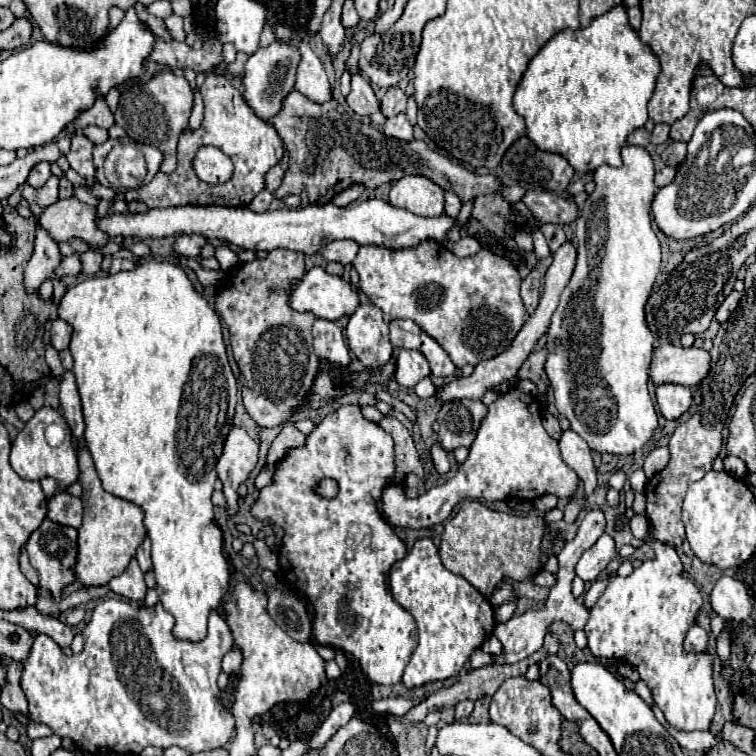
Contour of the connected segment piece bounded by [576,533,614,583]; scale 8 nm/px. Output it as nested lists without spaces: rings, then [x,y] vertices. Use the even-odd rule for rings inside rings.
[[[602,535],[578,561],[576,565],[576,575],[582,579],[582,581],[592,581],[596,579],[604,569],[606,565],[614,559],[614,541],[610,535]]]

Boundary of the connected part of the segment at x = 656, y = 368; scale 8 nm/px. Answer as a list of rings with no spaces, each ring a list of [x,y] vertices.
[[[666,343],[662,347],[654,347],[652,363],[650,363],[650,383],[676,383],[684,387],[698,385],[710,369],[710,355],[704,349],[696,347],[678,347]]]

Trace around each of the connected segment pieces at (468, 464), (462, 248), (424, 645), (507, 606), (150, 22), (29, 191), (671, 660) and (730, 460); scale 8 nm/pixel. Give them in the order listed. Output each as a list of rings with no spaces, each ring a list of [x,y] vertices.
[[[512,389],[508,393],[500,393],[500,397],[488,405],[488,413],[480,423],[480,429],[476,433],[476,439],[470,447],[470,455],[464,463],[460,463],[458,473],[446,481],[444,485],[432,487],[424,495],[416,499],[408,499],[404,495],[404,489],[396,483],[386,485],[382,493],[382,513],[386,515],[386,521],[392,527],[412,527],[412,529],[424,529],[432,527],[440,521],[444,521],[456,503],[464,499],[476,499],[476,501],[534,501],[540,495],[552,493],[556,497],[572,497],[574,489],[578,485],[578,475],[574,473],[572,467],[568,467],[562,457],[560,457],[560,447],[558,441],[554,441],[544,425],[542,425],[542,405],[538,403],[536,397],[530,393],[524,393],[520,389]]]
[[[462,237],[458,243],[450,243],[448,249],[454,251],[458,257],[472,257],[480,251],[480,243],[474,237]]]
[[[418,539],[408,555],[392,565],[390,591],[394,599],[410,611],[418,625],[418,647],[412,653],[402,677],[402,683],[408,689],[458,675],[470,653],[494,631],[494,611],[490,601],[464,577],[450,573],[442,565],[432,539]]]
[[[507,602],[501,605],[498,609],[495,609],[495,620],[498,623],[503,623],[508,621],[516,610],[515,602]]]
[[[136,3],[134,9],[136,9],[138,17],[140,17],[140,19],[142,19],[150,29],[152,29],[154,35],[158,35],[160,39],[164,39],[166,43],[172,41],[172,35],[170,35],[170,31],[168,31],[164,19],[160,19],[160,17],[156,17],[156,15],[152,15],[152,13],[148,13],[148,9],[146,9],[142,3]]]
[[[50,177],[48,181],[46,181],[46,185],[44,187],[40,187],[40,189],[32,189],[30,185],[24,185],[22,187],[22,197],[28,201],[28,203],[38,203],[40,207],[48,207],[48,205],[52,205],[52,203],[56,203],[58,201],[58,183],[60,183],[60,177]]]
[[[648,529],[648,541],[654,549],[656,557],[644,561],[638,569],[634,569],[628,577],[612,577],[606,591],[600,595],[596,605],[592,607],[590,619],[584,627],[584,633],[588,637],[588,649],[592,655],[608,657],[614,661],[626,661],[630,663],[638,673],[640,679],[648,685],[648,689],[654,695],[654,703],[662,709],[666,721],[680,729],[680,731],[708,731],[714,709],[716,709],[716,693],[714,693],[714,659],[716,655],[704,651],[704,653],[688,653],[684,651],[684,635],[688,633],[688,627],[696,623],[696,617],[700,609],[704,607],[704,599],[700,589],[684,577],[684,567],[676,551],[664,543],[652,541]]]
[[[728,455],[724,459],[724,471],[736,479],[740,477],[746,477],[746,463],[740,459],[740,457],[734,457],[734,455]]]

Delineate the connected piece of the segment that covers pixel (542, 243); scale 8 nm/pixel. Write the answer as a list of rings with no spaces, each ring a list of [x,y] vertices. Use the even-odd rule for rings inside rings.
[[[541,231],[532,234],[534,252],[537,258],[547,258],[551,255],[547,241]]]

